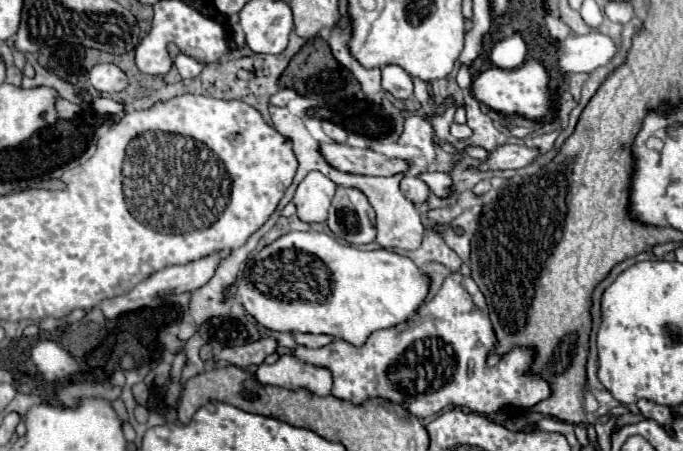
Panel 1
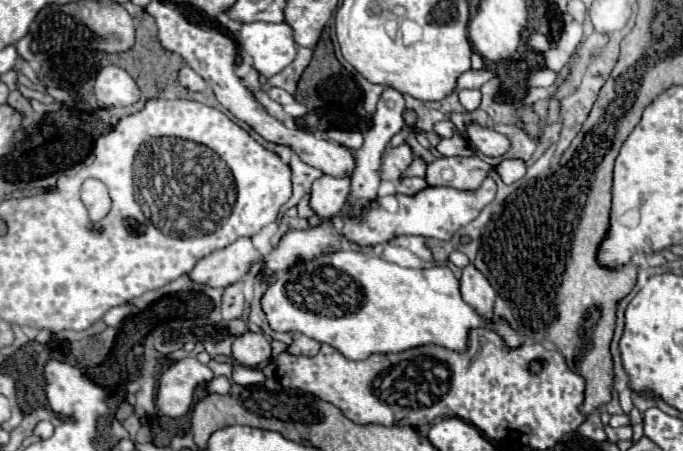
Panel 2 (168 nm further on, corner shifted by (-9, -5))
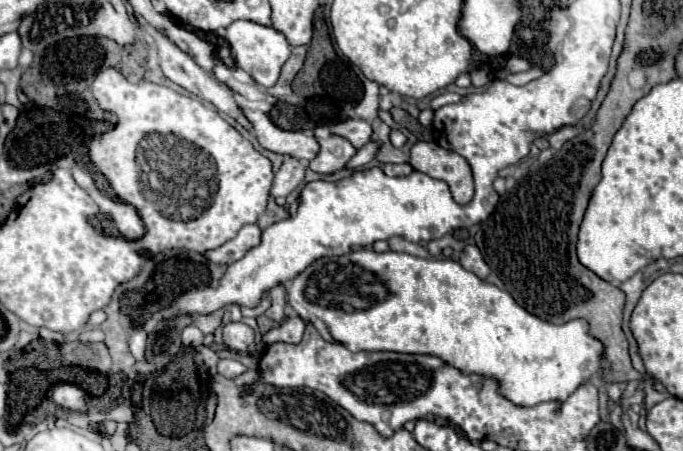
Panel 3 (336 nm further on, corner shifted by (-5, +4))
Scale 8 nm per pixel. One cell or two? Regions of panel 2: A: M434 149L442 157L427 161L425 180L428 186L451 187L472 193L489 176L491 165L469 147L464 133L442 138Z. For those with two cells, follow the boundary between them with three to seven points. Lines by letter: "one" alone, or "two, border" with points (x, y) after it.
A: two, border (475, 154), (458, 155), (442, 156)

